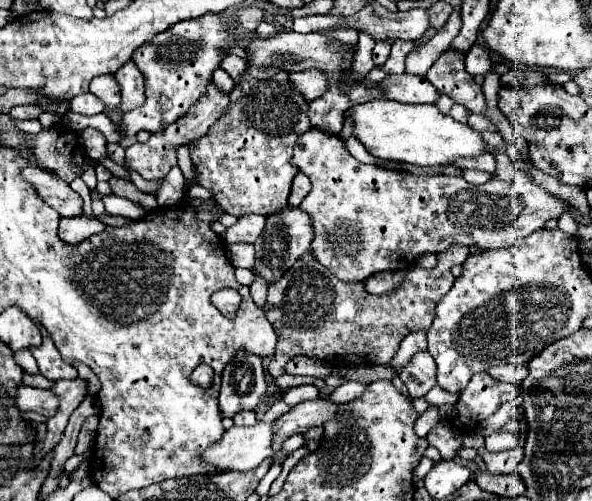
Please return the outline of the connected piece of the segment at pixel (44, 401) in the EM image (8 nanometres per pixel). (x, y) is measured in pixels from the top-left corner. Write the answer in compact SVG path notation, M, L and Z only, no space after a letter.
M22 385L22 387L18 387L16 405L20 411L34 411L44 417L52 417L52 415L56 415L56 407L60 403L56 403L56 395L52 395L52 391Z

